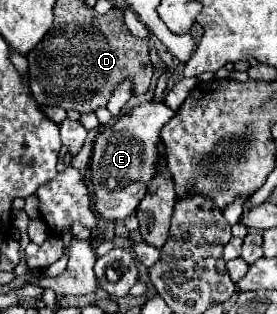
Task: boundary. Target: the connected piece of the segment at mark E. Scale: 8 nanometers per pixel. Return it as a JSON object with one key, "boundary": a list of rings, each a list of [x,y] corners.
{"boundary":[[[142,103],[104,129],[96,137],[94,155],[92,155],[92,193],[96,201],[96,213],[102,219],[122,221],[128,215],[136,213],[140,199],[146,195],[148,183],[160,173],[160,129],[174,115],[164,103]]]}

